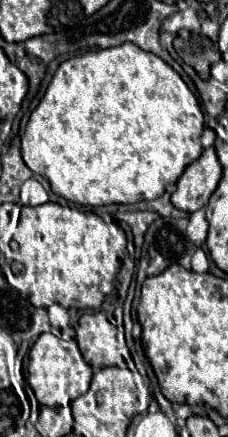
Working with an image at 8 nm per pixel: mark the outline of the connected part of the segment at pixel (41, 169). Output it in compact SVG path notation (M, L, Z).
M125 43L119 47L111 47L111 49L97 49L89 51L85 55L73 57L65 63L59 65L57 73L53 75L47 93L43 95L41 103L37 105L37 109L31 113L31 121L27 123L24 136L21 138L21 151L23 151L23 161L27 163L27 167L45 177L51 185L51 191L55 195L65 197L71 203L77 205L109 205L109 203L137 203L143 199L157 199L165 193L165 187L169 183L177 183L177 179L181 177L181 173L185 171L185 167L189 163L193 163L195 159L199 159L199 155L203 153L201 147L201 133L203 133L203 125L205 125L205 117L203 111L199 107L199 101L195 99L195 95L189 91L189 87L185 85L185 81L181 79L181 75L177 71L173 71L161 57L139 49L133 43Z

